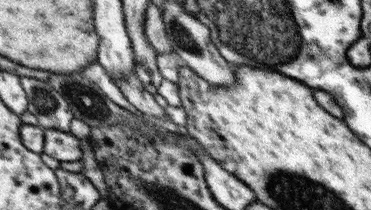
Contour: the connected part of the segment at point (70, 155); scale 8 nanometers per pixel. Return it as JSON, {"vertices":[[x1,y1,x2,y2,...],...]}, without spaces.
{"vertices":[[44,129,44,152,61,161,80,161,83,159,81,141,71,132]]}

